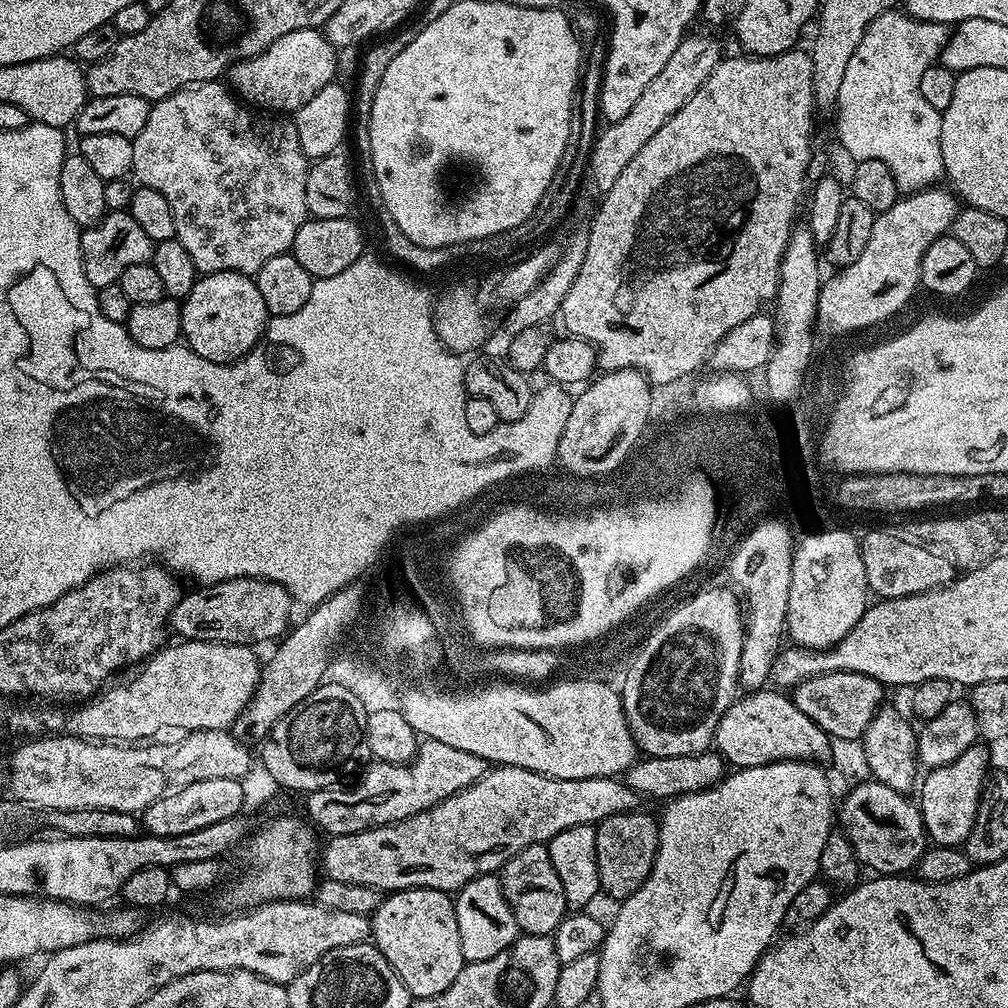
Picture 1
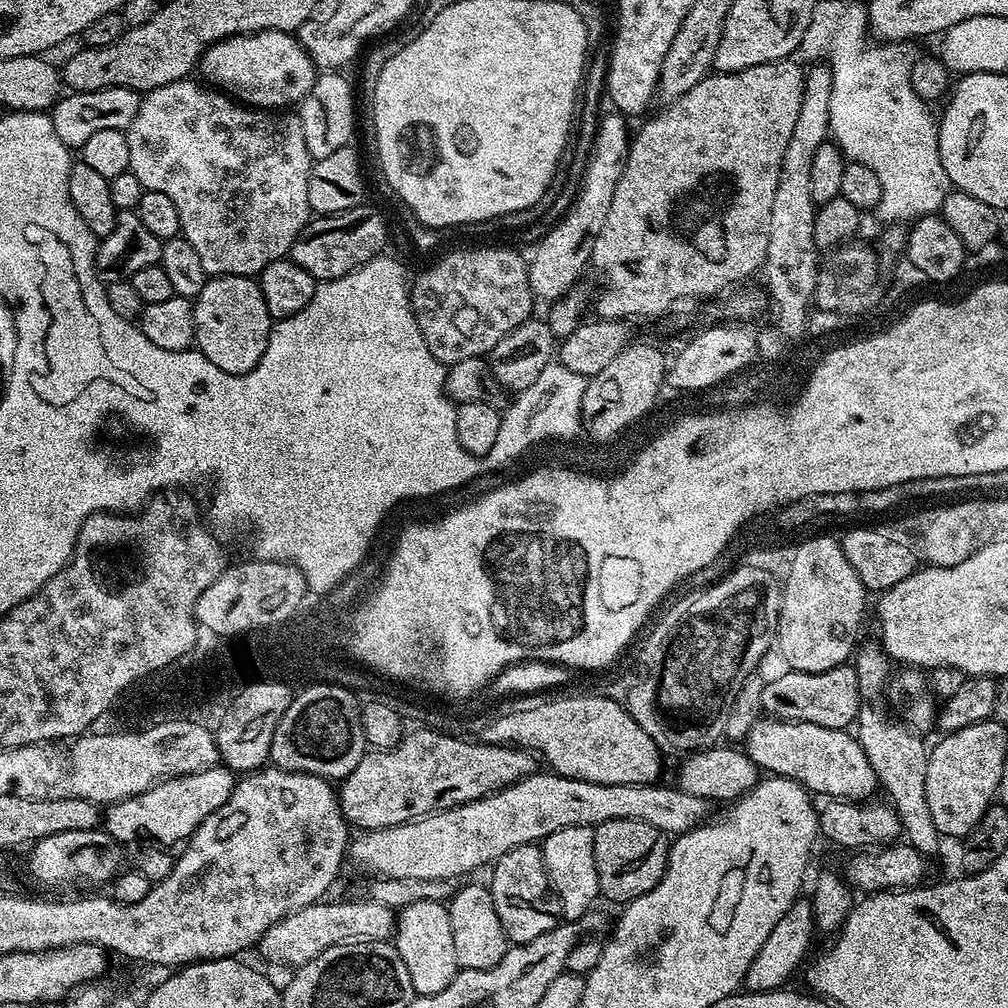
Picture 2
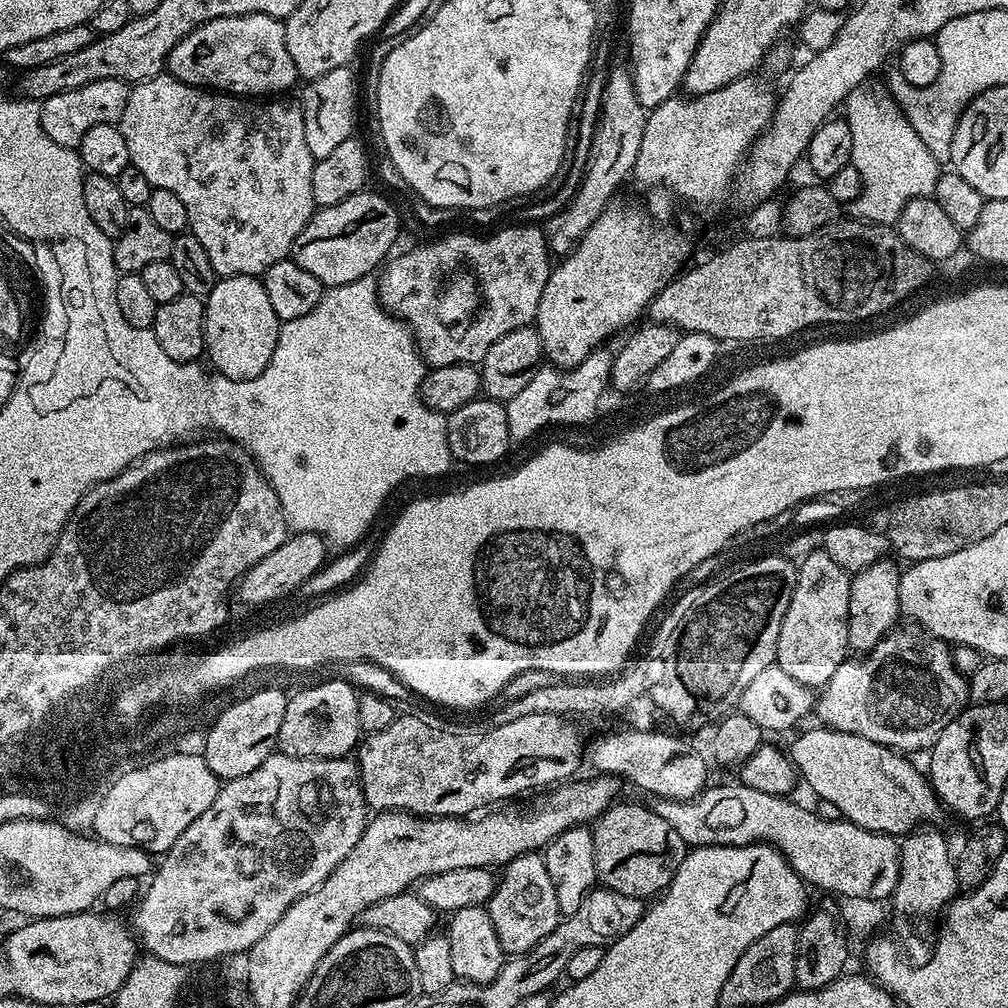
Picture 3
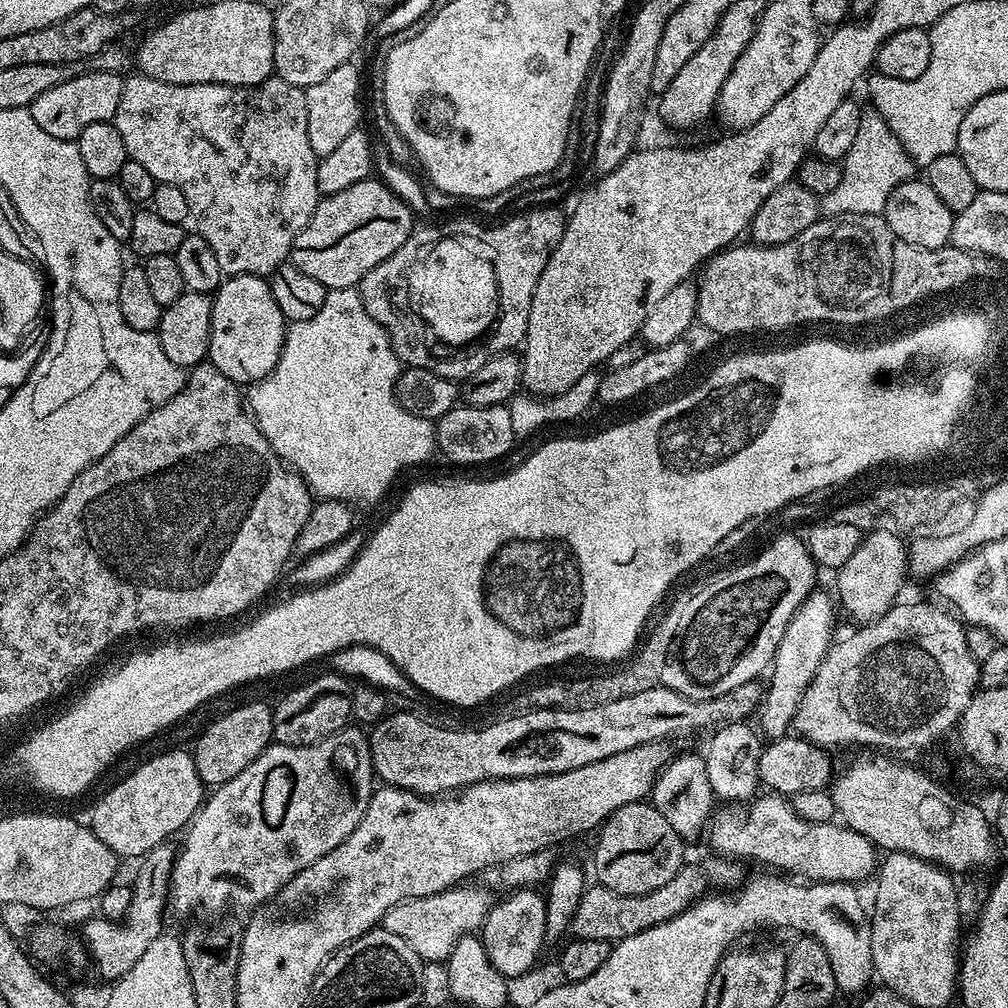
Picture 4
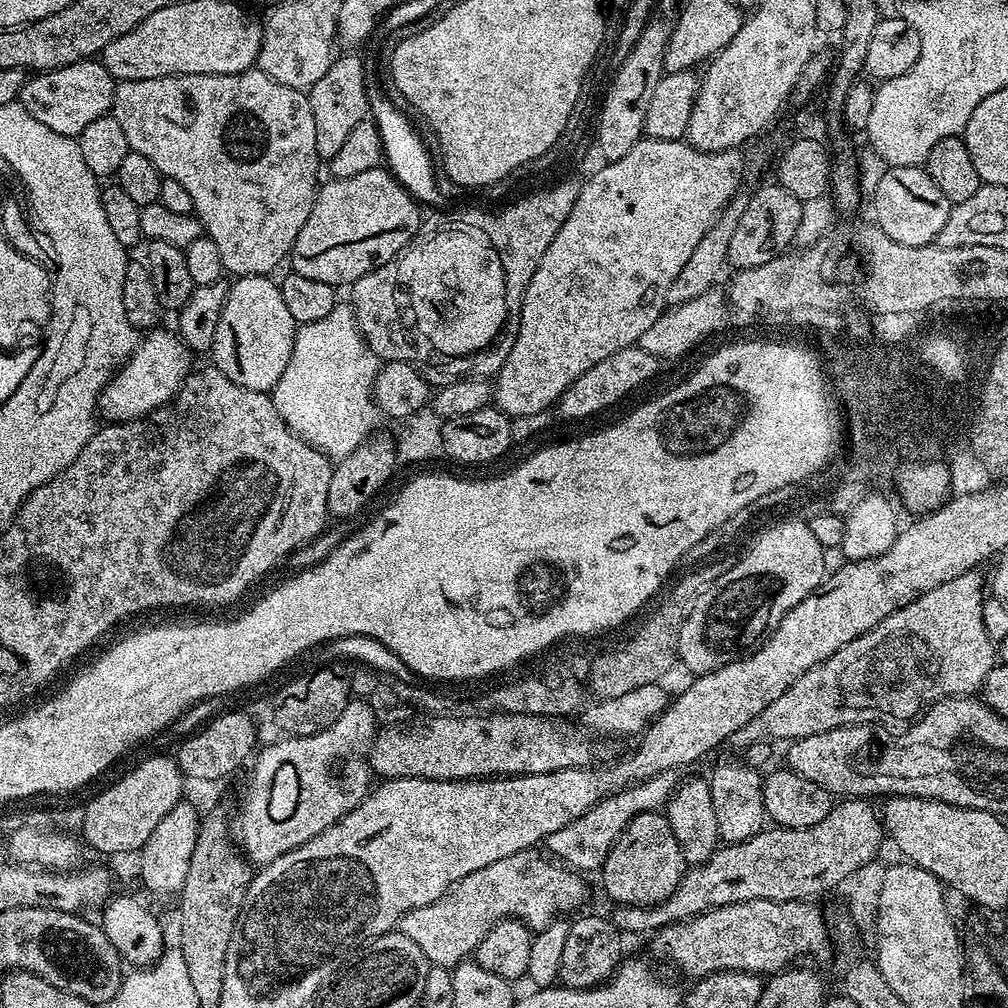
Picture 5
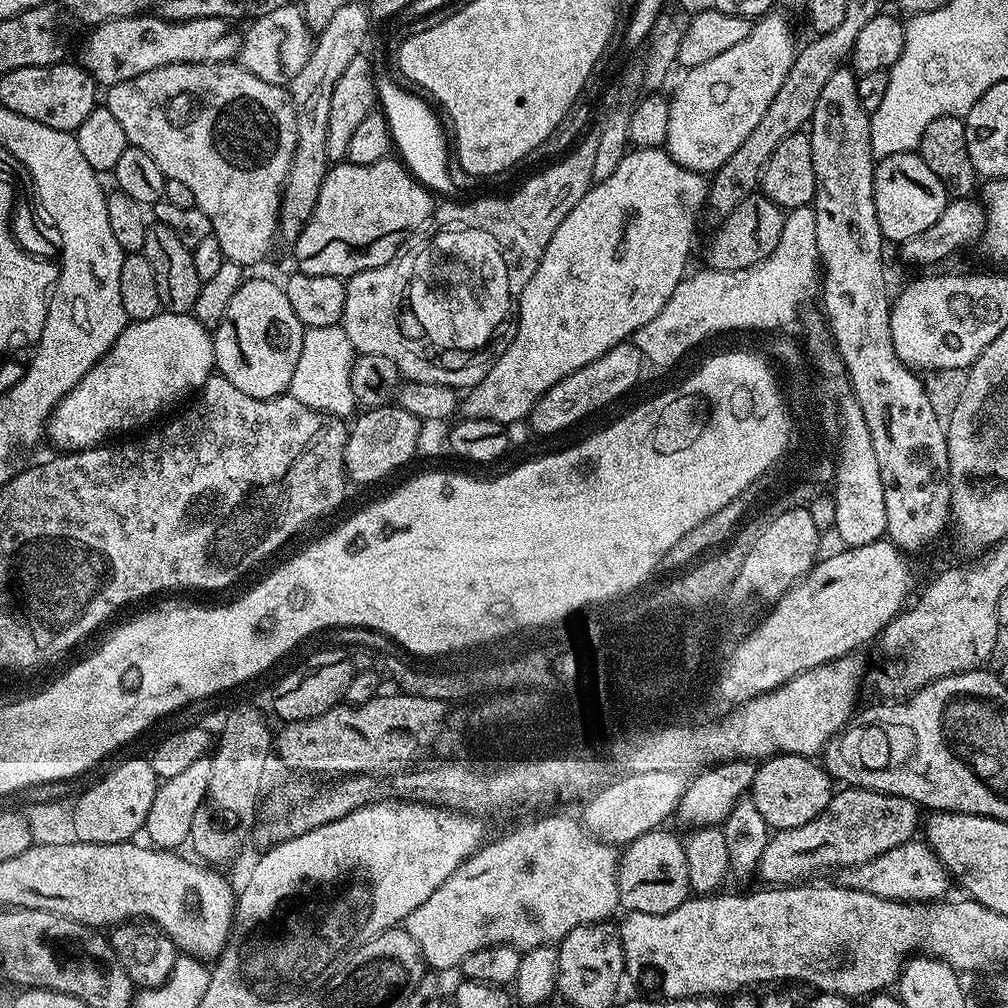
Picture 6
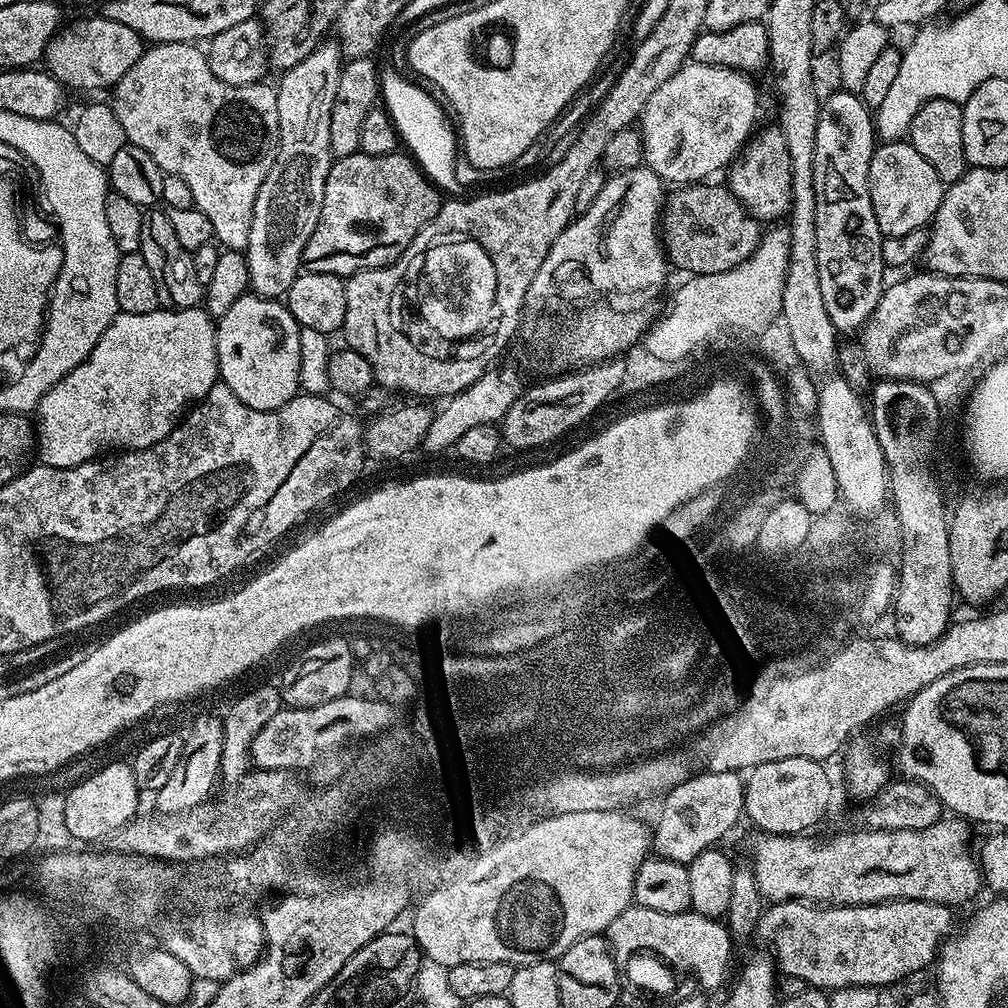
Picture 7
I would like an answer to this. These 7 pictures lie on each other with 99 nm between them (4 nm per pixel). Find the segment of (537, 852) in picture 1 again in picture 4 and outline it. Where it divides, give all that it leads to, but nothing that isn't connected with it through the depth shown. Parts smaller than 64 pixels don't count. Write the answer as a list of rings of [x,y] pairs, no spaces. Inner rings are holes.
[[[531,887],[517,888],[509,891],[505,900],[491,905],[478,929],[482,946],[486,950],[486,958],[490,958],[490,966],[498,970],[505,980],[515,982],[519,976],[524,976],[536,964],[540,951],[546,945],[546,902],[544,896]]]

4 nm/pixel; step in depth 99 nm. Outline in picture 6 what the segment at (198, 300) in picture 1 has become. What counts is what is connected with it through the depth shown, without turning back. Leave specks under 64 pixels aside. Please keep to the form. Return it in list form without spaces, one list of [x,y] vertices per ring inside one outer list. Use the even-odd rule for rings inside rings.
[[[245,279],[242,286],[234,294],[230,306],[226,306],[226,314],[222,322],[214,329],[212,349],[216,351],[215,367],[219,375],[226,377],[242,394],[250,394],[250,398],[259,400],[275,400],[288,392],[290,382],[294,378],[294,370],[298,366],[298,354],[302,354],[302,342],[306,329],[298,322],[298,314],[290,307],[290,298],[286,298],[283,287],[272,280]]]

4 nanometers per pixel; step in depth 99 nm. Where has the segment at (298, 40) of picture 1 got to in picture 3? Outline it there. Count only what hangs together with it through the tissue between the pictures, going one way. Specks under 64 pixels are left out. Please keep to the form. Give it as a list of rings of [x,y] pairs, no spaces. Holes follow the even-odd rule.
[[[266,14],[214,18],[198,26],[170,49],[166,72],[184,84],[241,98],[284,94],[280,92],[298,80],[294,58],[286,50],[284,20]]]

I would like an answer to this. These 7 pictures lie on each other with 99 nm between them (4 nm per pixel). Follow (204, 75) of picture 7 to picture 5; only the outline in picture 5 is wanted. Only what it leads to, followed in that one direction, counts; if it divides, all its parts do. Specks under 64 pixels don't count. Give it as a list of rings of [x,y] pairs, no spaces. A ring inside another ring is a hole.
[[[249,70],[238,74],[186,74],[185,76],[163,76],[145,80],[125,80],[116,85],[110,115],[116,119],[118,126],[122,126],[131,151],[150,158],[150,162],[154,162],[161,177],[174,178],[174,182],[179,182],[190,193],[190,199],[194,201],[192,211],[200,219],[207,236],[218,245],[218,251],[222,253],[222,266],[225,273],[233,272],[231,275],[236,278],[266,276],[275,273],[275,268],[283,260],[285,263],[289,259],[302,226],[306,226],[306,218],[310,218],[310,210],[314,206],[318,191],[318,179],[316,180],[318,157],[314,146],[314,110],[310,110],[310,102],[301,89],[282,86],[282,82],[274,82],[274,78],[270,78],[259,70]]]

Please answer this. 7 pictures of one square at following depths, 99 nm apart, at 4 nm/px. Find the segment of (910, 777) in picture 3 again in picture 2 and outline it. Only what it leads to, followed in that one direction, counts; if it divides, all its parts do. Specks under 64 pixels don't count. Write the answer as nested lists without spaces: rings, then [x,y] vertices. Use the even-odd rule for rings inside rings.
[[[761,718],[750,730],[746,751],[757,769],[764,771],[765,768],[765,773],[796,780],[817,797],[864,802],[875,797],[876,790],[878,792],[874,766],[870,766],[860,741],[851,731],[843,728]]]

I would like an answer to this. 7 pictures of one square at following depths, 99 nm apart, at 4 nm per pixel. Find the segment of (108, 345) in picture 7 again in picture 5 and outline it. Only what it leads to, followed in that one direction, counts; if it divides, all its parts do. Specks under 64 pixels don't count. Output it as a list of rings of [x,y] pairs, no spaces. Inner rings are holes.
[[[152,330],[137,344],[128,363],[108,381],[100,392],[98,412],[103,419],[117,424],[141,420],[155,408],[167,404],[179,392],[184,380],[193,371],[193,353],[181,342],[175,331]]]

